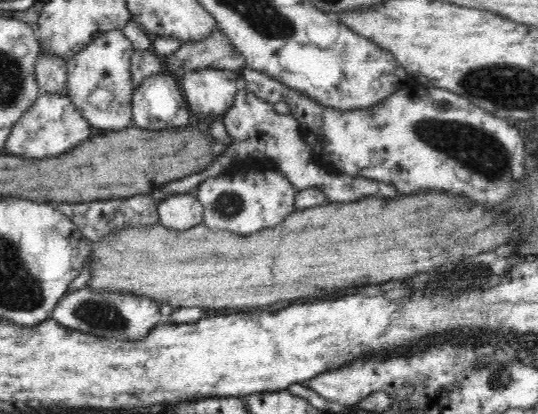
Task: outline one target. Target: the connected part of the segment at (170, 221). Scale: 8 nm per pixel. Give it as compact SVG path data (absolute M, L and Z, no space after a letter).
M174 194L159 200L159 223L168 229L190 229L203 223L200 200L186 194Z

